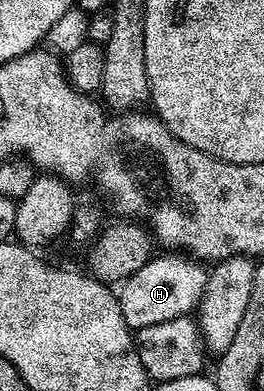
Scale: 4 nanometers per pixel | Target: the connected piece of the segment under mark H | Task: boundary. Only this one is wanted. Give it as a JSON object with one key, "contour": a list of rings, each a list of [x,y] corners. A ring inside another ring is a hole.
{"contour":[[[182,253],[155,254],[136,273],[123,279],[116,294],[120,313],[131,329],[175,319],[181,315],[190,315],[202,299],[206,284],[207,268],[201,262]]]}

